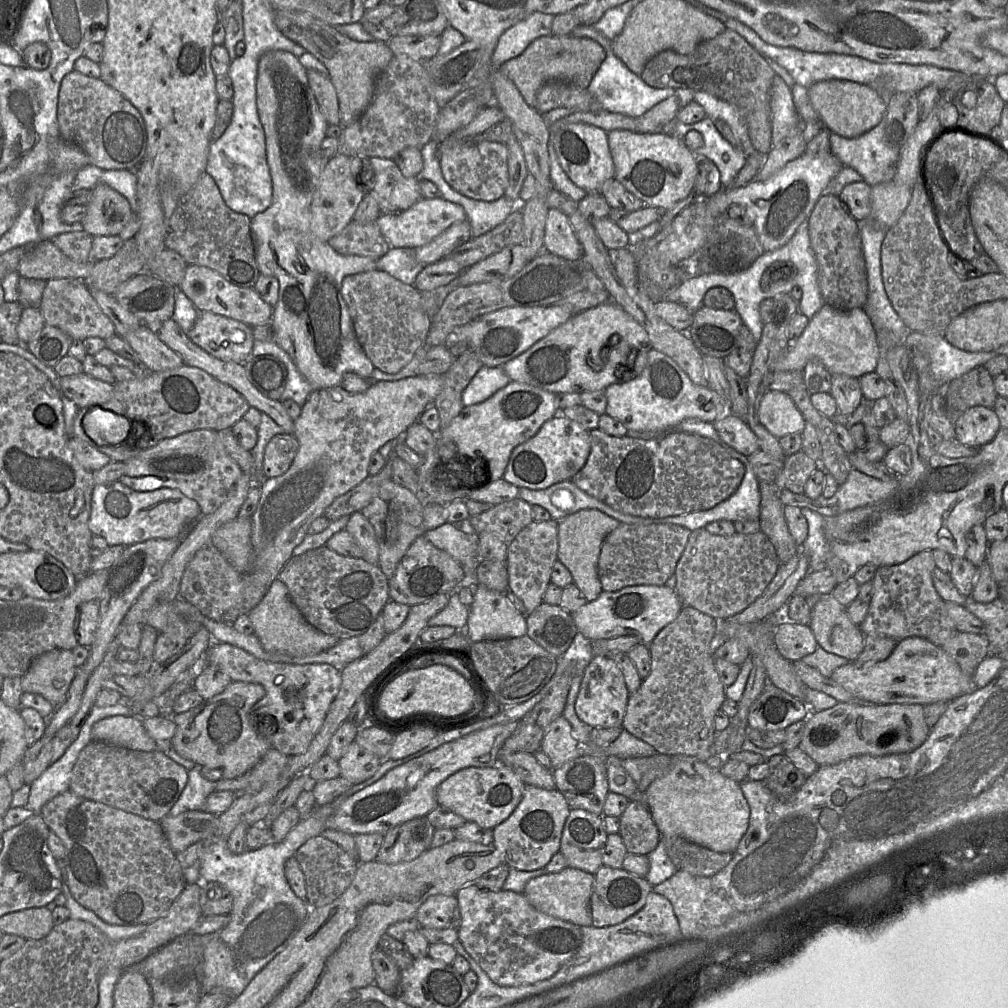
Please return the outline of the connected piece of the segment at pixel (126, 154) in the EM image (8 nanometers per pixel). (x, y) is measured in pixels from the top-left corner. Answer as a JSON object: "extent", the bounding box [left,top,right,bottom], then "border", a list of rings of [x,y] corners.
{"extent":[57,70,147,170],"border":[[[73,70],[62,80],[57,120],[64,140],[80,147],[92,164],[103,170],[134,170],[147,147],[147,133],[140,112],[120,92],[100,78]]]}

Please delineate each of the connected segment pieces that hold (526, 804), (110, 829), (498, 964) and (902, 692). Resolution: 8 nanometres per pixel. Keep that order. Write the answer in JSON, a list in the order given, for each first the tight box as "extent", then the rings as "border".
[{"extent":[492,786,570,871],"border":[[[525,786],[522,799],[512,814],[492,829],[492,844],[501,853],[504,864],[521,871],[544,868],[553,855],[560,851],[562,832],[570,810],[558,790]]]},{"extent":[40,790,187,925],"border":[[[68,790],[48,801],[40,810],[40,814],[44,818],[48,827],[53,831],[63,842],[67,855],[65,857],[65,868],[67,872],[68,886],[74,899],[83,907],[93,911],[99,918],[106,923],[112,925],[137,925],[150,924],[151,922],[163,917],[167,914],[172,904],[182,894],[187,886],[187,881],[184,875],[184,869],[181,867],[176,858],[175,852],[171,849],[169,842],[162,830],[159,822],[145,819],[141,816],[108,806],[106,804],[88,800],[80,797]]]},{"extent":[455,884,581,986],"border":[[[469,884],[455,897],[460,909],[458,938],[467,953],[499,986],[533,984],[554,975],[581,946],[581,930],[536,910],[521,893],[491,891]]]},{"extent":[829,637,978,705],"border":[[[908,637],[898,642],[891,655],[883,661],[868,666],[849,662],[836,669],[829,678],[858,699],[873,705],[951,702],[978,689],[973,677],[963,673],[941,647],[920,637]]]}]

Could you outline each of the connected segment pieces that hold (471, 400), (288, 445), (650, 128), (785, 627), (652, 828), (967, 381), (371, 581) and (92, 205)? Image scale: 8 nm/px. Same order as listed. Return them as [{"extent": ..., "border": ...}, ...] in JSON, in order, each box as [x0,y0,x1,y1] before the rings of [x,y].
[{"extent":[462,366,510,405],"border":[[[482,366],[462,394],[463,405],[479,404],[510,382],[503,367]]]},{"extent":[262,434,299,479],"border":[[[279,434],[273,437],[264,452],[262,463],[264,477],[269,479],[283,475],[290,468],[298,448],[299,442],[293,434]]]},{"extent":[635,88,695,132],"border":[[[690,88],[676,89],[672,96],[653,106],[643,116],[636,117],[638,127],[635,132],[663,132],[662,127],[676,121],[677,113],[693,100],[694,94],[695,91]]]},{"extent":[775,617,818,662],"border":[[[781,617],[777,623],[775,645],[779,653],[792,662],[813,653],[818,643],[809,625],[802,625]]]},{"extent":[618,799,661,855],"border":[[[631,799],[619,817],[618,834],[628,854],[648,855],[661,839],[649,809],[640,799]]]},{"extent":[944,366,997,423],"border":[[[979,366],[948,383],[944,389],[944,412],[954,423],[971,407],[993,409],[997,397],[993,376],[983,366]]]},{"extent":[277,546,390,639],"border":[[[326,546],[292,556],[277,579],[286,585],[293,603],[311,625],[339,639],[363,634],[390,600],[388,578],[378,565],[343,556]]]},{"extent":[81,183,131,237],"border":[[[104,183],[91,191],[87,214],[81,221],[84,230],[93,237],[119,235],[131,218],[129,201]]]}]

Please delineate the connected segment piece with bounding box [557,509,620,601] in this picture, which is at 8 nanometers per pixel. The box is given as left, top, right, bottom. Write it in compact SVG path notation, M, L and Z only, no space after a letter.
M582 509L558 521L557 560L570 571L573 582L587 601L595 600L602 592L598 576L598 559L605 537L615 530L620 522L597 509Z

